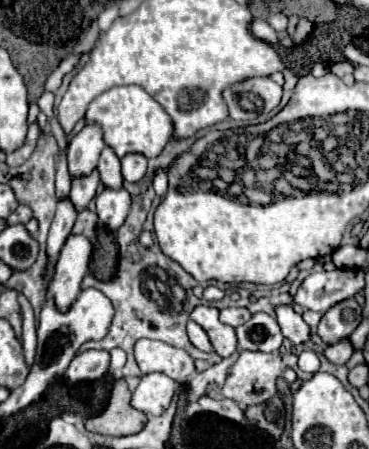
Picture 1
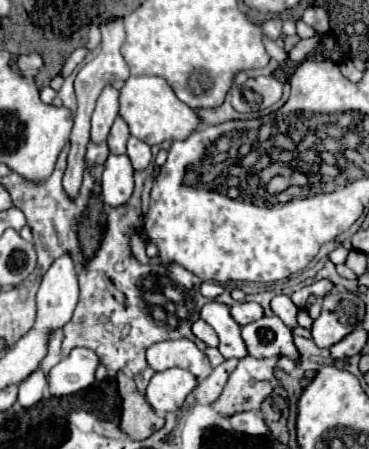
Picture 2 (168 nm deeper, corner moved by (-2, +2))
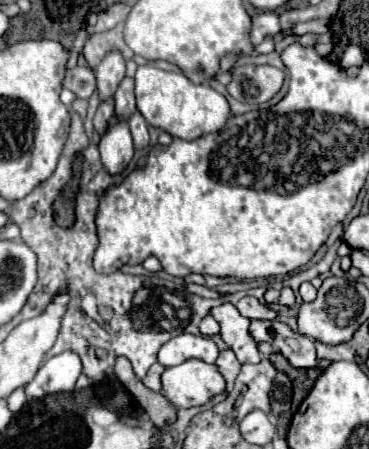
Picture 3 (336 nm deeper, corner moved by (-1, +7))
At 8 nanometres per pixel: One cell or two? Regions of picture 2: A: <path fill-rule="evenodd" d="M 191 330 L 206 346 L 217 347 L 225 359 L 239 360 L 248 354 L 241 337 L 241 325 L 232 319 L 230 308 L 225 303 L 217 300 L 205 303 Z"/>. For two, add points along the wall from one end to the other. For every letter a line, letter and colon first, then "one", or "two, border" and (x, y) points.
A: two, border (198, 318), (201, 318), (216, 333), (218, 339), (217, 347)

